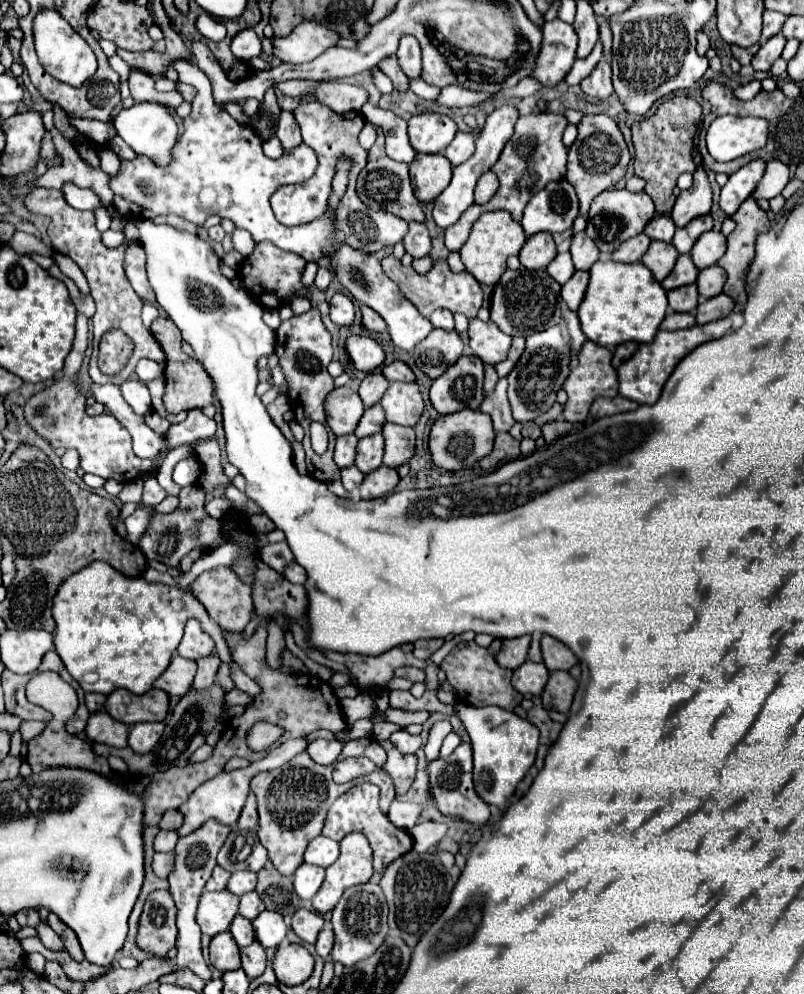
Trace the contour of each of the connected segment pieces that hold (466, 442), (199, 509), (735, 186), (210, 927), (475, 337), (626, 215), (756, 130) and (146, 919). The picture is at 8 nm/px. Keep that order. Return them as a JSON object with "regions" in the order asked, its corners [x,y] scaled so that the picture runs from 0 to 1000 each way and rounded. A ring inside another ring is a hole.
{"regions":[[[[575,412],[567,416],[547,419],[535,433],[535,455],[542,469],[552,473],[575,473],[590,469],[597,461],[607,459],[614,449],[614,433],[607,416],[597,412]]],[[[234,489],[224,493],[224,509],[214,517],[197,517],[192,515],[187,521],[184,531],[172,543],[174,553],[179,553],[184,563],[197,563],[211,571],[221,571],[224,563],[241,553],[244,549],[274,549],[274,525],[254,517],[254,495],[246,489]],[[254,521],[254,527],[246,531],[244,523]]],[[[935,161],[905,179],[905,183],[898,187],[898,195],[896,195],[896,209],[905,217],[910,217],[918,211],[918,207],[940,189],[940,185],[945,183],[945,179],[950,175],[950,169],[953,169],[950,161]]],[[[284,895],[254,897],[249,901],[244,928],[254,940],[269,942],[286,934],[286,928],[296,920],[296,901]]],[[[595,320],[585,322],[582,338],[587,354],[604,366],[622,364],[627,356],[632,356],[632,348],[637,344],[637,338],[622,334],[622,330],[614,324],[600,324]]],[[[779,189],[776,191],[754,191],[744,195],[734,207],[729,235],[739,241],[749,258],[756,260],[776,241],[794,237],[813,215],[816,215],[813,203],[803,193],[789,195],[789,193],[781,193]]],[[[896,117],[878,135],[881,151],[891,161],[913,161],[945,151],[955,141],[955,123],[944,118]]],[[[209,895],[184,899],[172,932],[172,952],[177,956],[204,964],[219,952],[219,911]]]]}

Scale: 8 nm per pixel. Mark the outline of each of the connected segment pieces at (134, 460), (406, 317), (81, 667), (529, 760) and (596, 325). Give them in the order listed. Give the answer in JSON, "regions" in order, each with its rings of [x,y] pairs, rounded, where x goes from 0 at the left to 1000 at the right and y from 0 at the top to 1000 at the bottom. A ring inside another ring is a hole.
{"regions":[[[[97,316],[95,320],[95,340],[87,356],[82,358],[77,374],[67,380],[67,386],[42,396],[30,406],[30,421],[40,429],[45,437],[50,437],[65,451],[95,451],[100,455],[100,471],[109,477],[119,477],[129,483],[144,483],[149,487],[164,485],[172,479],[187,475],[192,471],[189,461],[172,461],[164,455],[164,441],[159,433],[134,414],[124,419],[107,419],[107,396],[97,388],[97,374],[109,348],[109,320]],[[52,412],[52,416],[45,416]]],[[[423,247],[423,252],[418,252],[413,258],[413,266],[415,266],[415,276],[420,278],[420,282],[425,284],[425,288],[450,306],[465,310],[483,326],[483,334],[485,334],[485,340],[490,344],[493,350],[498,352],[505,352],[505,354],[512,354],[515,348],[520,344],[525,344],[537,328],[535,328],[535,322],[527,320],[517,308],[512,308],[512,304],[507,304],[502,300],[502,296],[498,296],[495,288],[478,276],[470,260],[450,254],[450,252],[438,252],[435,247]]],[[[114,565],[104,569],[102,573],[92,575],[87,581],[82,581],[67,600],[65,608],[65,620],[70,624],[70,640],[67,640],[67,652],[75,664],[80,666],[87,680],[102,690],[104,696],[122,696],[122,698],[137,698],[144,692],[157,692],[167,698],[179,698],[189,692],[192,684],[209,672],[224,644],[229,630],[236,622],[250,624],[250,629],[267,646],[267,655],[271,656],[276,666],[284,666],[286,670],[286,682],[291,690],[308,700],[318,700],[323,696],[323,690],[316,688],[311,680],[306,680],[299,670],[289,664],[284,656],[284,648],[279,644],[276,634],[270,628],[265,628],[255,612],[239,600],[221,592],[211,592],[206,588],[187,588],[179,581],[159,581],[142,573],[132,565]]],[[[577,706],[567,708],[565,718],[572,722],[585,738],[590,755],[590,795],[607,809],[617,813],[632,813],[634,801],[639,799],[644,787],[654,781],[667,765],[669,755],[669,734],[654,722],[639,716],[622,714],[619,710],[582,710]]],[[[744,262],[736,266],[731,292],[719,310],[724,334],[731,342],[754,350],[764,350],[781,342],[806,346],[813,342],[828,314],[828,292],[811,280],[811,274],[799,264],[769,266],[759,262]]]]}

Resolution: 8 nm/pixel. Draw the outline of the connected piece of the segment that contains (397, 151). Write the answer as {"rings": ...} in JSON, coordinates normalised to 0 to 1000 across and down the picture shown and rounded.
{"rings":[[[453,105],[448,113],[458,123],[478,127],[480,155],[485,159],[490,159],[493,163],[505,163],[505,165],[510,165],[517,159],[517,151],[507,143],[505,123],[498,117],[493,117],[485,111],[475,111],[470,107],[463,107],[463,105]]]}

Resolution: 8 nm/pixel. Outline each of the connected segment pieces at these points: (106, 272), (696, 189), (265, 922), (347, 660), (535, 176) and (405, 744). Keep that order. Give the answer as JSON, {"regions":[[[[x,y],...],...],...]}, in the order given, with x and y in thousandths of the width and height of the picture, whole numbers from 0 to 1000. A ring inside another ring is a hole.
{"regions":[[[[45,189],[42,193],[37,193],[32,197],[32,207],[37,207],[42,213],[50,213],[50,215],[57,215],[65,219],[62,227],[60,227],[60,237],[65,241],[65,247],[87,258],[97,268],[100,272],[104,274],[107,282],[109,282],[109,288],[112,288],[112,294],[114,294],[114,300],[119,302],[119,316],[114,320],[116,324],[116,342],[114,350],[116,354],[109,366],[109,373],[114,382],[122,384],[122,386],[152,386],[162,380],[162,376],[167,374],[167,368],[174,360],[189,360],[194,364],[204,362],[204,354],[199,350],[199,346],[192,342],[192,338],[179,330],[177,326],[177,320],[174,320],[174,312],[177,312],[177,302],[174,298],[164,292],[162,284],[154,280],[154,247],[164,245],[164,243],[172,243],[172,231],[167,225],[159,225],[157,231],[154,231],[154,245],[149,249],[132,249],[124,241],[124,233],[119,229],[119,221],[117,221],[117,213],[102,213],[102,211],[92,211],[90,207],[85,207],[85,203],[80,201],[80,195],[75,191],[55,191],[55,189]],[[142,330],[149,330],[164,344],[167,344],[167,356],[162,358],[159,366],[154,372],[149,372],[144,378],[127,378],[127,374],[122,372],[122,346],[127,336],[134,334],[134,332],[142,332]]],[[[863,149],[863,155],[868,161],[868,171],[863,173],[863,185],[856,191],[846,193],[846,197],[841,199],[841,205],[833,213],[833,217],[843,229],[851,229],[861,219],[881,215],[883,207],[886,207],[883,183],[881,183],[876,169],[873,169],[873,159],[871,159],[866,149]]],[[[328,915],[313,930],[316,930],[318,946],[328,954],[346,954],[346,950],[356,944],[356,938],[358,938],[358,932],[348,918]]],[[[488,652],[473,660],[450,660],[450,658],[420,658],[405,656],[410,664],[433,670],[435,678],[445,682],[445,690],[453,696],[463,692],[478,692],[483,684],[490,680],[490,674],[498,670],[517,670],[527,672],[527,666],[520,664],[512,656],[502,658],[498,652]]],[[[669,113],[669,115],[657,115],[647,117],[642,123],[642,131],[632,145],[627,147],[619,163],[612,167],[612,173],[622,181],[619,193],[600,207],[585,207],[572,221],[555,231],[555,249],[557,252],[572,252],[575,245],[580,243],[587,225],[597,219],[597,215],[609,213],[609,211],[629,211],[637,215],[642,223],[649,221],[649,213],[657,205],[657,201],[674,191],[682,183],[687,181],[699,181],[704,177],[704,147],[699,145],[699,133],[704,129],[704,119],[699,115],[687,115],[687,113]]],[[[495,734],[485,740],[488,748],[500,757],[500,759],[517,759],[517,755],[525,751],[525,744],[522,740],[512,740],[510,736],[505,734]]]]}

